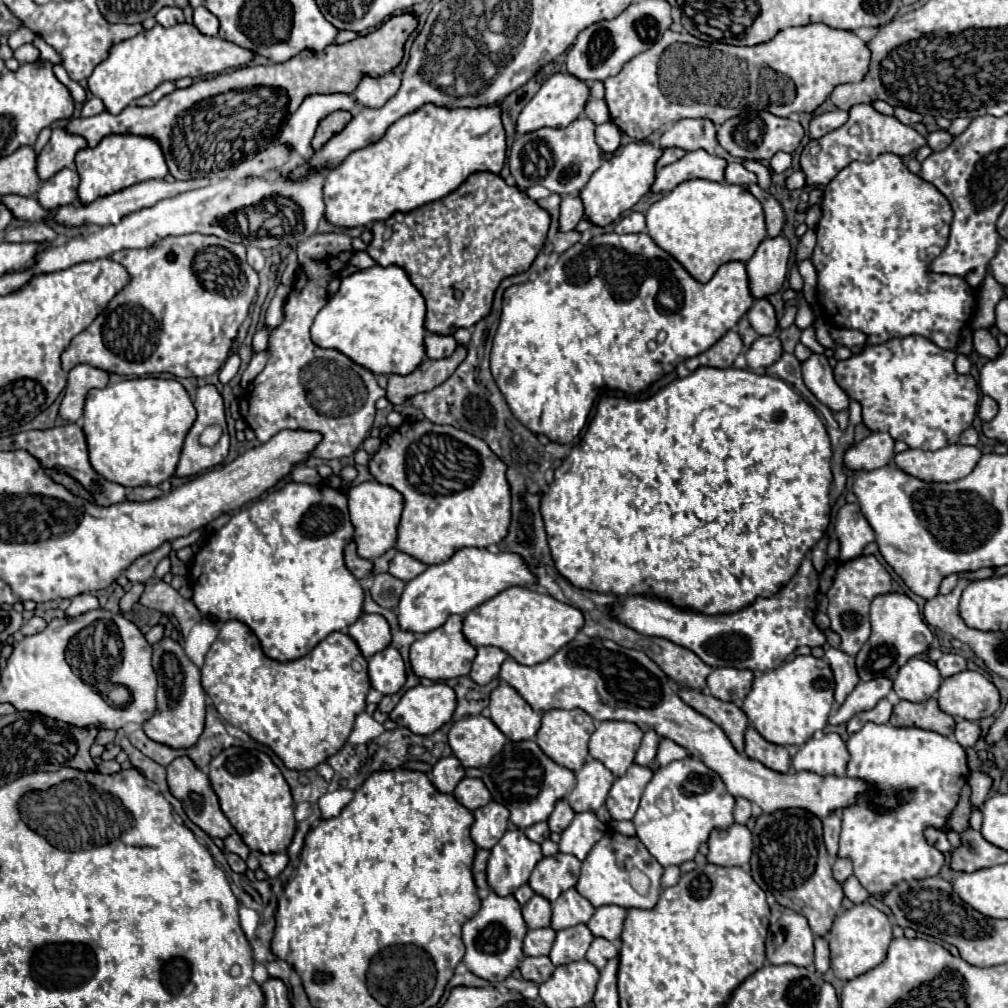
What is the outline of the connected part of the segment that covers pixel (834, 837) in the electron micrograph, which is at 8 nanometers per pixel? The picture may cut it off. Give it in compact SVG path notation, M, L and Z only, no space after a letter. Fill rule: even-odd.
M834 812L832 816L828 816L824 820L824 844L826 850L832 858L838 856L838 836L840 836L840 824L842 824L842 816L840 812Z

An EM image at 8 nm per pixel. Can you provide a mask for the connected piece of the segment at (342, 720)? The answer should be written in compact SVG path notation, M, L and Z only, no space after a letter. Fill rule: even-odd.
M238 620L224 622L216 642L210 646L202 666L202 686L212 698L214 708L224 722L244 730L260 744L266 744L290 770L310 770L316 764L334 756L348 740L354 718L366 708L366 694L370 690L366 660L356 642L344 632L332 632L310 654L292 660L276 662L264 656L258 638L250 628ZM354 660L362 666L360 672L352 668Z

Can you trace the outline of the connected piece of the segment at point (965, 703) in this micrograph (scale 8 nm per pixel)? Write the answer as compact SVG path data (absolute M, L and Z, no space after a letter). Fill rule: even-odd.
M964 670L942 682L938 690L938 704L942 712L954 718L978 722L998 710L1000 694L986 676Z

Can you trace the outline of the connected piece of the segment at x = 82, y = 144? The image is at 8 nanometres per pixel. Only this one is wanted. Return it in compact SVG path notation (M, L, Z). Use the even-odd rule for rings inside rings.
M54 128L50 142L44 146L44 150L38 156L36 172L40 182L50 180L50 176L60 172L62 168L72 168L74 156L82 148L86 148L86 140L82 136L68 134L64 128Z

